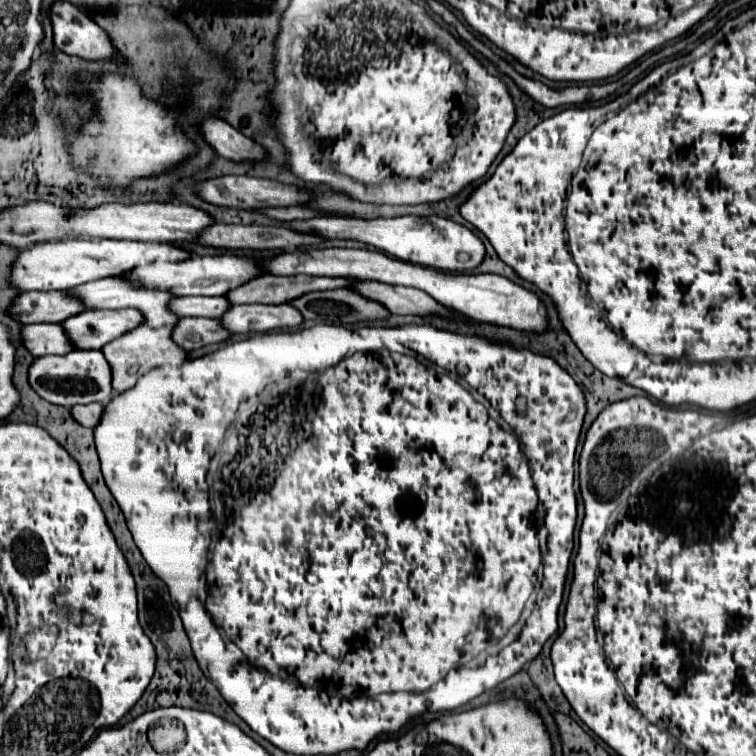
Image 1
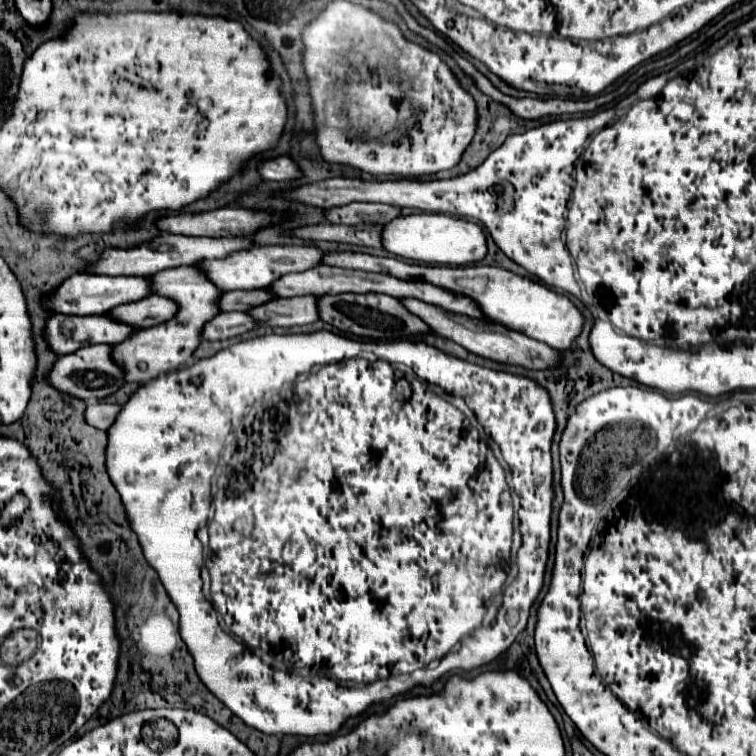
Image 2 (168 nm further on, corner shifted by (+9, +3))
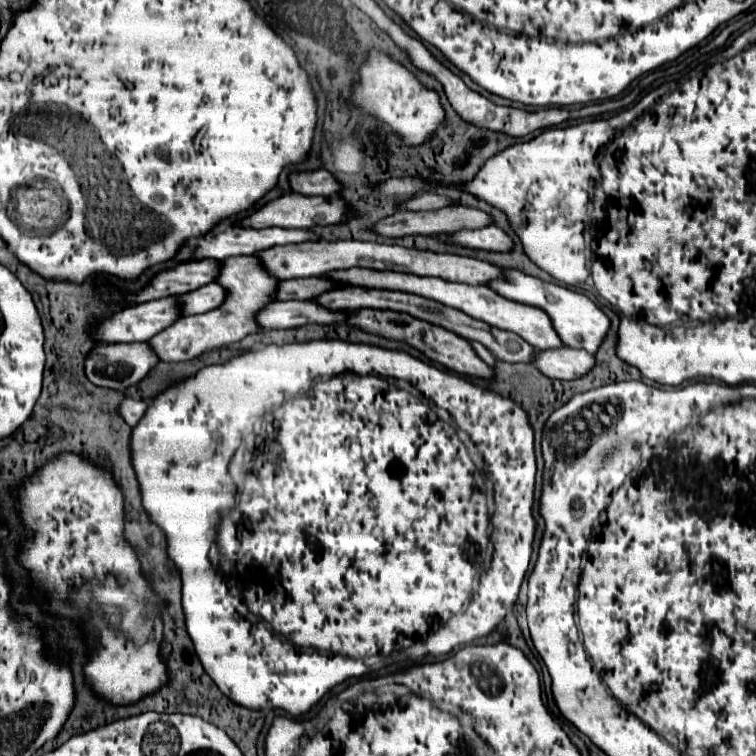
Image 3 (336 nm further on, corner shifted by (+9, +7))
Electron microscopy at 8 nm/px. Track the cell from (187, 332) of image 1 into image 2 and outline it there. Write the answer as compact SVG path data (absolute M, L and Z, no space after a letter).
M222 312L204 326L204 340L228 340L240 336L258 326L258 322L246 312Z

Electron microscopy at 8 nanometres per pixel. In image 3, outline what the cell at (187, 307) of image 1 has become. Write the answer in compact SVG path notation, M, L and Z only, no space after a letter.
M294 278L294 280L282 280L276 284L276 300L310 300L316 298L320 292L326 292L334 288L330 280L324 278Z

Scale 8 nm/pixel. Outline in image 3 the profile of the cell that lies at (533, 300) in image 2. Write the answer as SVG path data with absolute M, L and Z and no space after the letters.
M504 268L502 270L502 278L492 280L488 284L488 288L494 290L496 294L508 298L508 300L514 300L514 302L528 304L528 306L534 306L534 308L544 310L550 316L552 326L554 326L556 334L560 336L562 344L564 346L570 346L570 348L582 348L582 350L594 354L596 348L600 346L600 342L602 342L608 326L610 326L608 316L590 298L586 298L584 294L574 292L574 290L568 290L568 288L558 286L558 284L542 282L540 278L528 276L528 274L520 272L520 270Z

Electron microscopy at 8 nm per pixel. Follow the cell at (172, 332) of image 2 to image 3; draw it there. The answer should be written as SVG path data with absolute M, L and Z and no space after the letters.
M232 256L232 258L226 258L220 262L220 274L214 282L226 290L226 298L218 308L214 308L206 314L180 316L172 326L164 328L164 332L160 332L148 340L148 346L160 358L160 362L192 360L206 350L222 348L230 342L240 342L246 334L260 330L254 324L254 314L272 300L278 280L272 280L272 276L268 276L260 268L260 264L256 264L256 260L252 260L252 256Z

